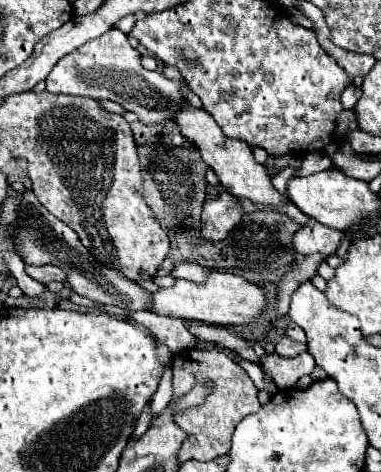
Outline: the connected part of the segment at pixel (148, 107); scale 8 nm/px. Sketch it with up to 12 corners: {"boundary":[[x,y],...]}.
{"boundary":[[109,29],[51,69],[49,93],[115,101],[145,125],[187,103]]}

